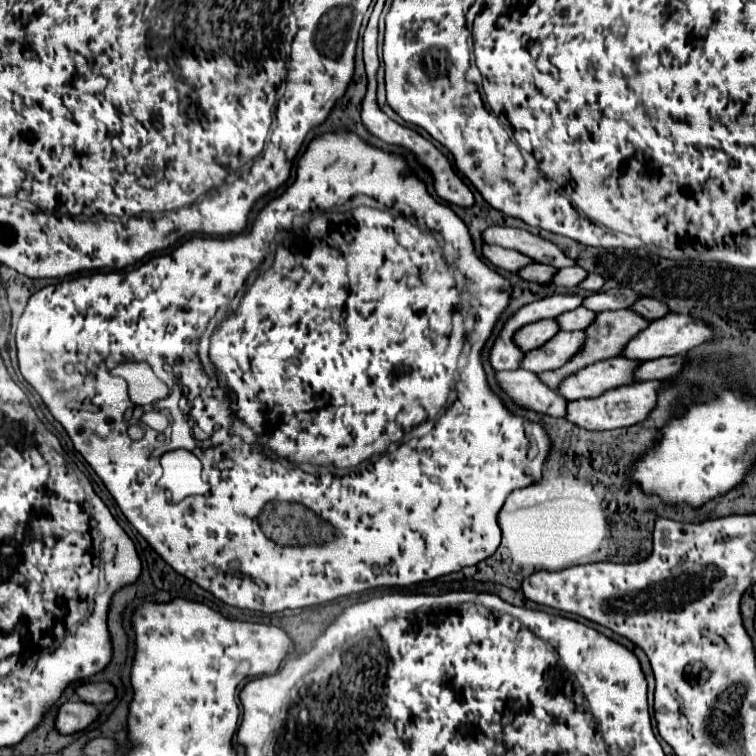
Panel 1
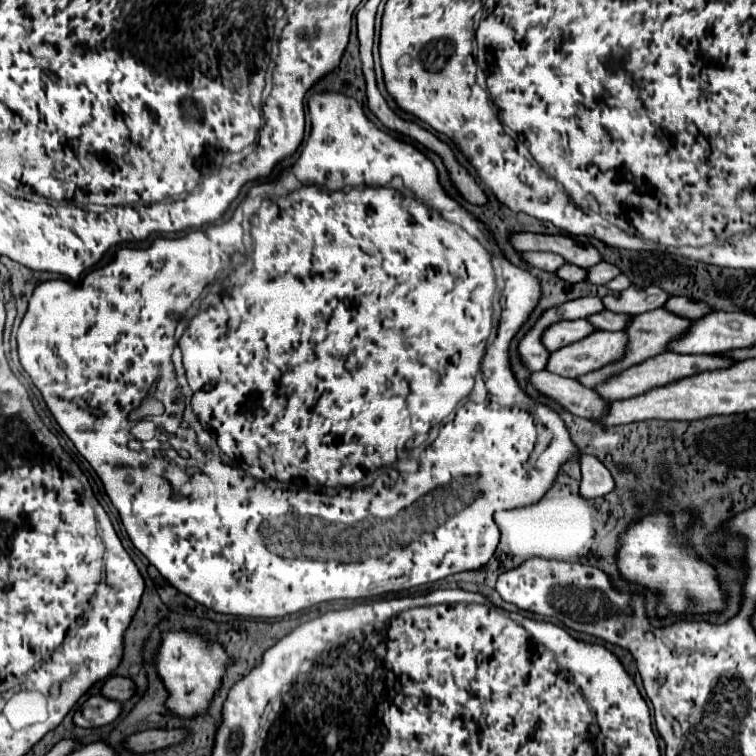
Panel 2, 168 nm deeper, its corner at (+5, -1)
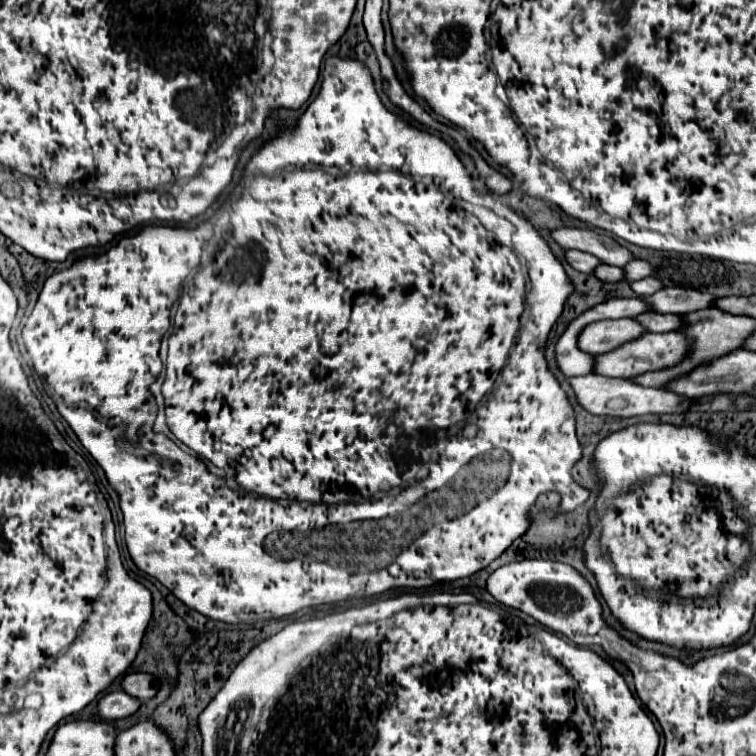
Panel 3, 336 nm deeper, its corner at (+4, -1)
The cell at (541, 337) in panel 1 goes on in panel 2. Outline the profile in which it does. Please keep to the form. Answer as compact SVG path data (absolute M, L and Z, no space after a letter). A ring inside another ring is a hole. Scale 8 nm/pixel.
M563 320L559 324L553 324L545 334L543 334L543 344L555 352L561 350L563 346L569 346L573 342L579 342L587 338L587 334L597 332L595 326L591 326L589 320Z

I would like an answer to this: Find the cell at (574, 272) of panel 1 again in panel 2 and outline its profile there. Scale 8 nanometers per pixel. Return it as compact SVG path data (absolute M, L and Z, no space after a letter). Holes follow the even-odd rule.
M599 262L597 266L589 268L587 272L589 272L587 274L587 280L591 284L607 284L609 280L613 280L615 276L621 274L621 270L615 264L609 264L609 262Z

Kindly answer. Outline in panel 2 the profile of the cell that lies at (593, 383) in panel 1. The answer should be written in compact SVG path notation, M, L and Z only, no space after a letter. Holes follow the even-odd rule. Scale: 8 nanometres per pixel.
M665 352L661 356L649 358L647 362L639 364L639 366L633 366L633 368L625 370L617 378L611 378L609 382L597 386L597 390L599 390L599 394L605 400L625 400L625 398L633 398L633 396L645 394L645 392L649 392L653 388L661 388L665 384L671 384L671 382L683 380L683 378L707 372L707 370L717 370L717 368L725 370L725 368L729 368L733 364L737 364L733 358L725 358L721 354L717 356L717 354L675 354L675 352Z

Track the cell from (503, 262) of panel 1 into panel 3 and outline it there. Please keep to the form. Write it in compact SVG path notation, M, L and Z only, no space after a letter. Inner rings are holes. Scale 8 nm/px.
M566 250L564 256L566 256L568 266L572 266L572 268L578 270L578 272L586 272L586 274L592 274L594 266L600 264L598 258L590 256L590 254L586 254L586 252L580 252L580 250Z

